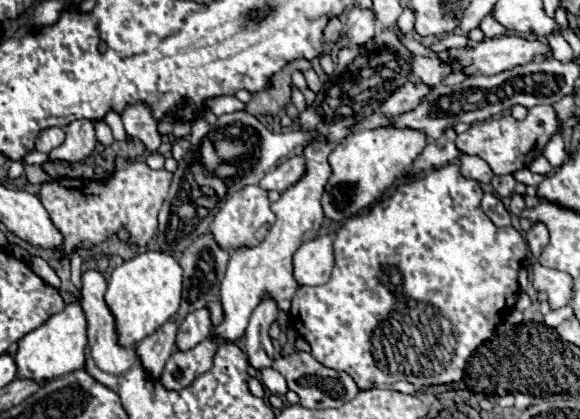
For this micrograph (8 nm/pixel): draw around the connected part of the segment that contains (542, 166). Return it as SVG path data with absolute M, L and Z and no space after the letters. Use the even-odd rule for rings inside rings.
M544 155L536 157L536 161L532 161L528 169L530 169L532 173L552 173L552 165L548 163L548 159L546 159Z

